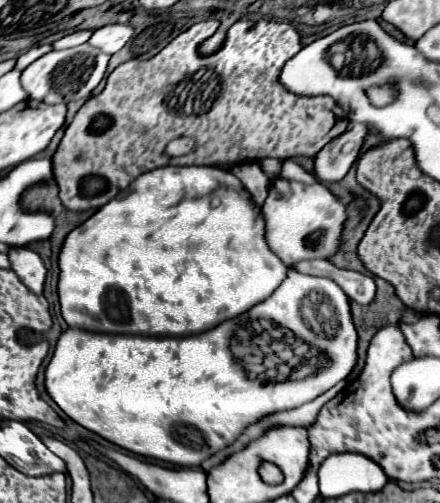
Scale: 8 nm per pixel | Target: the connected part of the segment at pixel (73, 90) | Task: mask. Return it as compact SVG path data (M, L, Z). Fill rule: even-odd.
M83 43L73 49L65 49L65 51L51 51L23 71L21 83L23 83L23 89L29 93L29 97L35 101L67 103L77 99L89 99L93 89L105 77L109 59L111 55L99 51L97 47L91 47L89 43Z

